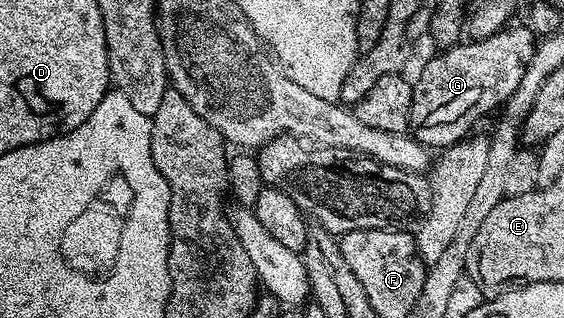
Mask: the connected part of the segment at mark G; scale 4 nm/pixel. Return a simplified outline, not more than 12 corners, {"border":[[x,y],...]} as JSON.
{"border":[[509,25],[426,58],[409,121],[450,147],[504,108],[538,40]]}

